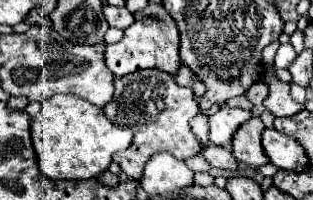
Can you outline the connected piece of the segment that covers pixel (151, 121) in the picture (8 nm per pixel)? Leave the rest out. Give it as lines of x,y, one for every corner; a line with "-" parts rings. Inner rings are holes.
138,70
126,74
114,80
114,88
114,98
104,106
104,114
116,126
134,130
134,142
130,144
130,148
114,154
114,162
132,180
140,182
144,164
156,152
170,152
180,160
202,152
200,140
190,128
190,120
200,112
192,88
178,86
174,76
162,70

